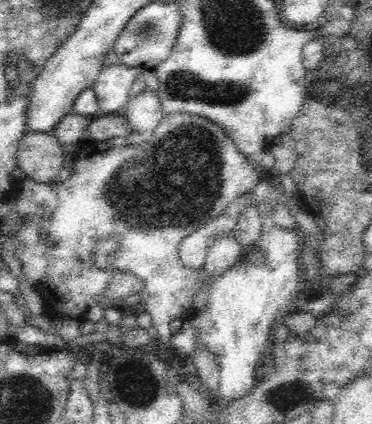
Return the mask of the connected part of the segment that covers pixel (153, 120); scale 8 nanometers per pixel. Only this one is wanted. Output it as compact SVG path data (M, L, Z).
M145 88L135 97L130 97L122 114L130 125L130 130L150 134L154 132L157 124L164 118L157 92L149 88Z

